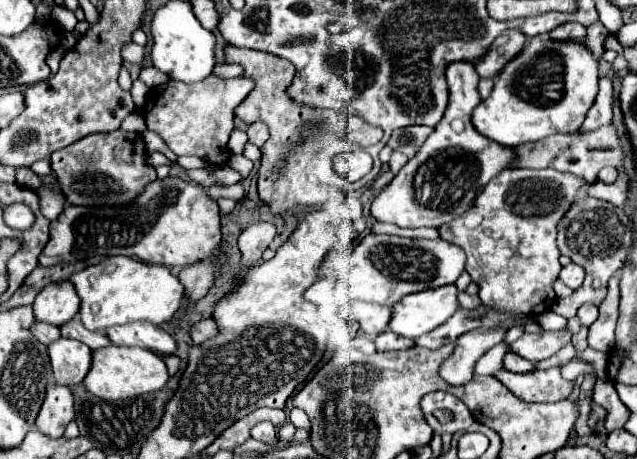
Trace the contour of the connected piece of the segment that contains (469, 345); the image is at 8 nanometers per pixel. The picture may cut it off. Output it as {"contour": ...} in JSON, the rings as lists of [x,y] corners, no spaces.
{"contour":[[[478,328],[478,330],[472,330],[472,332],[458,336],[454,352],[440,364],[440,376],[448,384],[454,384],[454,386],[466,384],[474,376],[472,372],[474,372],[476,360],[486,350],[490,350],[492,346],[502,342],[504,334],[506,334],[506,330]]]}

